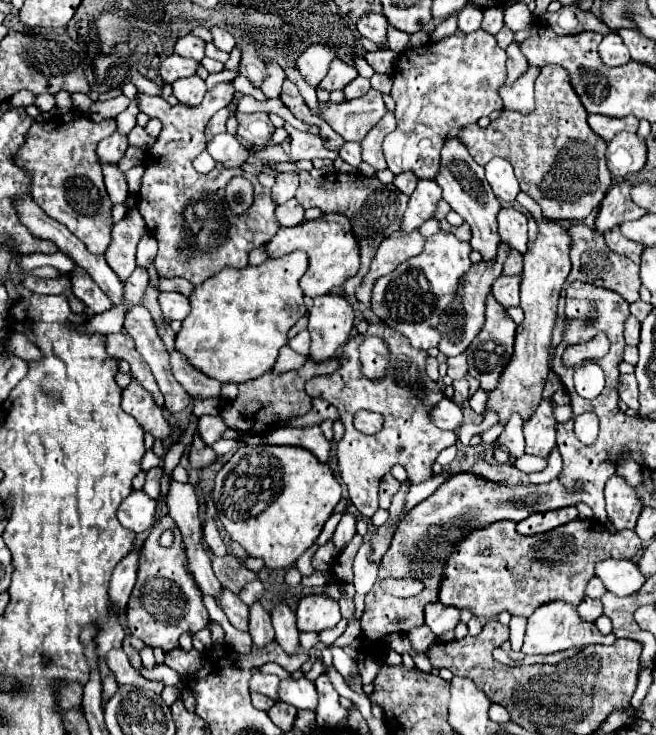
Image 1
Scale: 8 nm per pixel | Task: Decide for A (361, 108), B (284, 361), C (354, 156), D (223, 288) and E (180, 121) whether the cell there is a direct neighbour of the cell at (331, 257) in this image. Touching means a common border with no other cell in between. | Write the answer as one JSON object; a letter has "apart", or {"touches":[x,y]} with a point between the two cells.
{"A":"apart","B":"apart","C":"apart","D":{"touches":[302,273]},"E":{"touches":[277,223]}}

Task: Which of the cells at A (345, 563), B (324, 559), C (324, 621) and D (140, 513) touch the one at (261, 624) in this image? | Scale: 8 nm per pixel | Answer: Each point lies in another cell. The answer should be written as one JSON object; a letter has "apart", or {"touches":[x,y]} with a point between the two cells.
{"A":"apart","B":"apart","C":"apart","D":"apart"}

